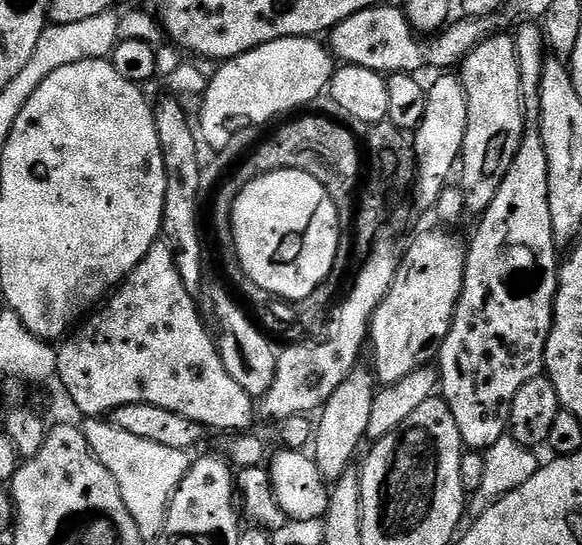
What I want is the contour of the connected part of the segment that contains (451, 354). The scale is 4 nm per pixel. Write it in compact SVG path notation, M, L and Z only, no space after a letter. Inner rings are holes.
M527 21L522 24L519 32L514 32L515 40L515 70L517 82L521 85L523 94L523 140L517 149L517 157L513 157L513 165L509 165L509 173L505 173L505 181L501 181L501 189L497 189L497 197L488 205L487 210L482 212L479 228L475 236L469 239L467 248L467 268L463 278L463 292L459 298L459 304L455 310L455 320L445 337L445 341L439 346L437 356L437 370L441 376L441 397L451 407L453 417L457 421L457 429L461 429L464 448L483 453L488 447L494 445L497 440L506 436L511 422L511 402L517 397L517 389L525 385L525 381L533 381L538 375L544 374L545 368L545 345L551 332L551 323L555 320L555 294L559 288L559 269L561 266L561 255L555 246L553 237L553 217L549 217L549 157L545 157L545 141L539 132L541 125L541 77L543 76L543 64L545 62L545 40L543 32L534 22Z

